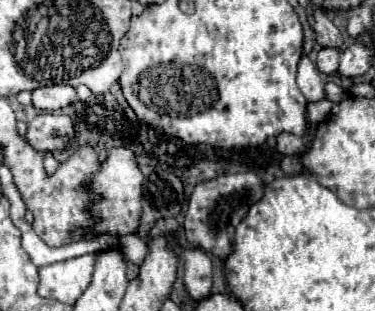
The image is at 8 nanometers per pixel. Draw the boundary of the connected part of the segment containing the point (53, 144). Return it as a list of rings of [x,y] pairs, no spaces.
[[[41,113],[29,123],[25,137],[37,151],[61,151],[73,139],[73,121],[67,115]]]

